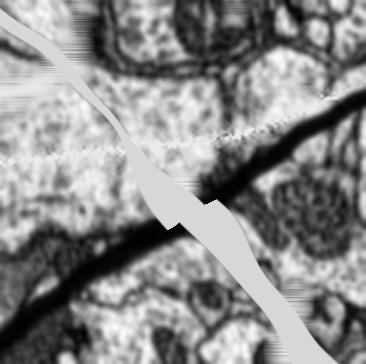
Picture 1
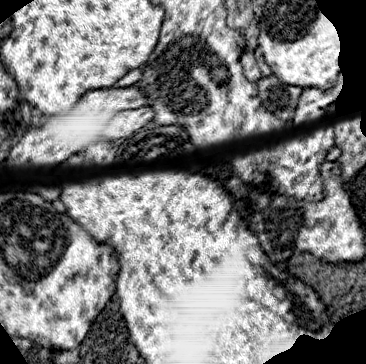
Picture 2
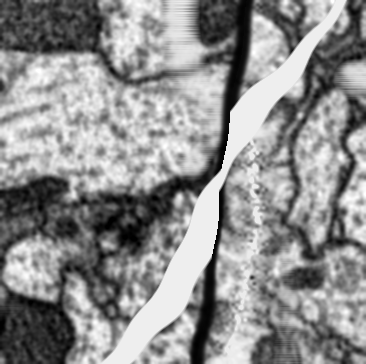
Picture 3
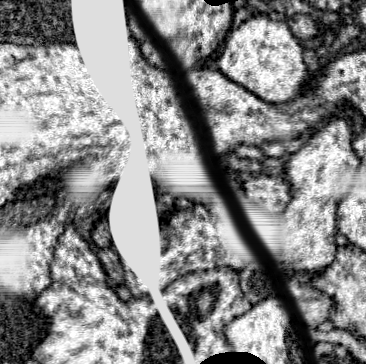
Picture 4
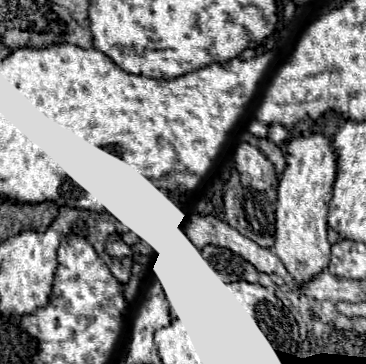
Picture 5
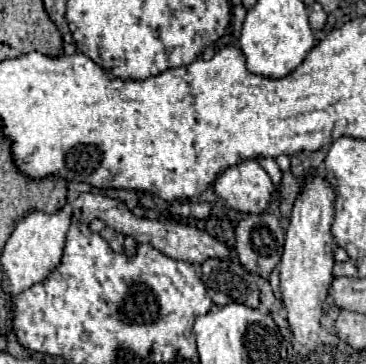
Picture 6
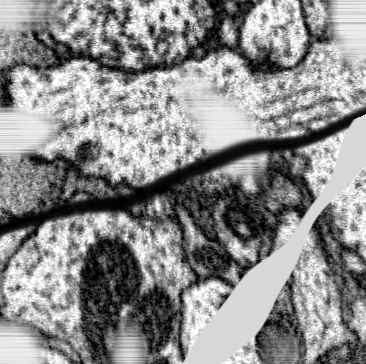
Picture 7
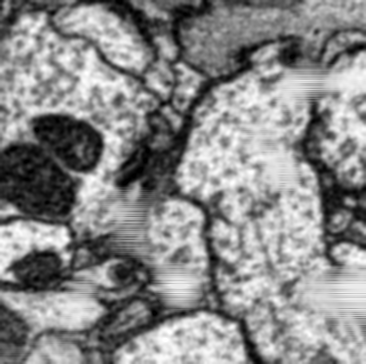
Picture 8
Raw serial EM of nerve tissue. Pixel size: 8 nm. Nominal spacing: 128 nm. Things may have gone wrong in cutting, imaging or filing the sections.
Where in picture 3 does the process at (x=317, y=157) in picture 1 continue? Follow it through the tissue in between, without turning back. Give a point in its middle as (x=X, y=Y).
(x=282, y=189)

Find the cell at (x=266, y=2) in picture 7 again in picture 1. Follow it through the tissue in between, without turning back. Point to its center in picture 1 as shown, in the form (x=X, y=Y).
(x=279, y=90)

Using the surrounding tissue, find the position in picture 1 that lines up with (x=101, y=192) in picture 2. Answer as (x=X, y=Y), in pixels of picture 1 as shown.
(x=209, y=116)

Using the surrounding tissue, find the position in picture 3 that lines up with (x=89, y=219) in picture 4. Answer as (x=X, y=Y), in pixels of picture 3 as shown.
(x=102, y=224)

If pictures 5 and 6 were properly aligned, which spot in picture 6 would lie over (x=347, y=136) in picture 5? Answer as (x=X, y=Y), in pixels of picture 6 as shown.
(x=344, y=149)

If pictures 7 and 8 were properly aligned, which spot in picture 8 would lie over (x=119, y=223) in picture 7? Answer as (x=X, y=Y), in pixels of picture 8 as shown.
(x=109, y=156)

